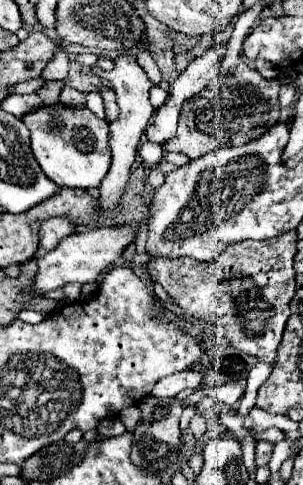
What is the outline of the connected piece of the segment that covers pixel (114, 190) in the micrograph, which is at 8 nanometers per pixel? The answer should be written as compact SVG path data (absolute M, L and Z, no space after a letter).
M118 56L116 66L110 72L102 72L98 66L92 66L90 74L98 76L98 78L104 78L112 84L112 88L116 92L116 98L118 98L118 108L120 108L120 116L114 122L110 122L112 166L110 166L108 174L104 176L102 184L100 184L100 198L98 198L98 208L100 210L114 210L122 200L122 194L124 194L124 188L126 188L126 182L128 182L128 176L130 176L130 168L136 160L136 150L138 150L140 136L142 136L144 128L148 126L148 122L154 114L154 108L148 100L148 92L150 92L152 84L144 76L144 70L140 68L140 64L134 62L132 58L126 58L126 56Z

